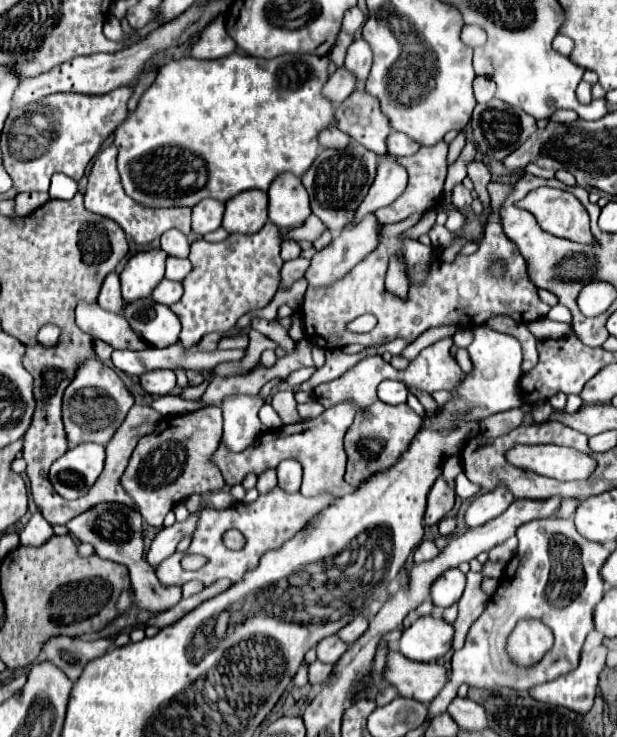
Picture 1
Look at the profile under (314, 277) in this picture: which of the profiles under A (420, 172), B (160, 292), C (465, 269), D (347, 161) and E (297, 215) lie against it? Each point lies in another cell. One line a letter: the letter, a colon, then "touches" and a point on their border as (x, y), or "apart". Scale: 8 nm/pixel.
A: touches (377, 218)
B: apart
C: touches (343, 275)
D: touches (342, 229)
E: apart

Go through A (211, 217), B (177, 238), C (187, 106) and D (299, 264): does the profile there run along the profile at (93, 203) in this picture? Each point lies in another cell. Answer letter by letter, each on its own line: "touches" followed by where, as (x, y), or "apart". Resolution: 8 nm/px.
A: touches (190, 219)
B: touches (171, 229)
C: touches (132, 197)
D: apart

